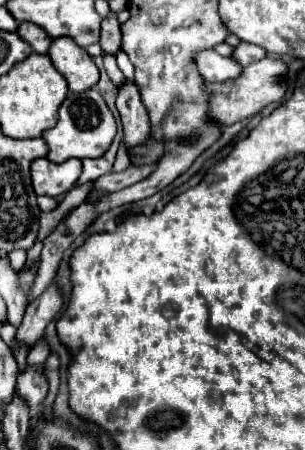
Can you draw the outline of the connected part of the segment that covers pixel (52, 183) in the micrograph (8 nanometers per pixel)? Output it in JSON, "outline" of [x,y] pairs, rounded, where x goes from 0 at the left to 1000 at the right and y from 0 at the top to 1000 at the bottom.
{"outline":[[[118,351],[105,360],[105,413],[125,436],[151,431],[170,440],[203,440],[236,422],[269,387],[269,360],[230,351],[203,364],[157,360],[151,351]]]}

